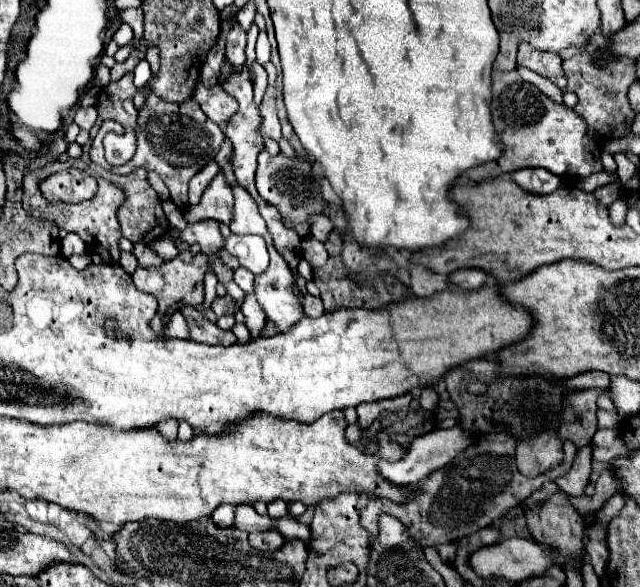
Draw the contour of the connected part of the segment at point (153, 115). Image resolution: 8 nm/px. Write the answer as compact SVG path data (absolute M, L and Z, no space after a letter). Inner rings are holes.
M150 94L146 98L146 104L138 116L138 128L136 128L138 150L136 150L136 156L118 168L112 168L104 158L102 138L110 130L112 130L112 120L102 122L98 136L94 138L92 148L90 148L90 160L102 168L112 170L114 174L128 174L128 170L134 170L134 168L146 168L146 170L158 172L170 190L170 200L180 210L188 208L188 182L190 182L190 178L210 162L210 154L212 154L212 160L216 158L216 154L218 154L218 150L226 138L224 132L218 128L218 124L208 120L208 116L200 110L200 106L194 100L188 100L182 104L170 104L170 102L160 100L154 94ZM178 144L180 144L180 166L178 166Z

